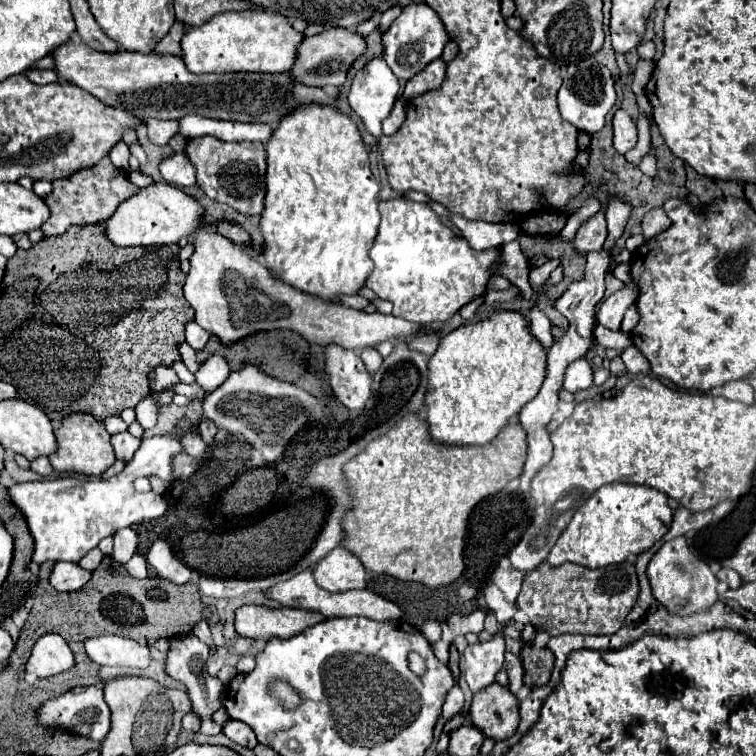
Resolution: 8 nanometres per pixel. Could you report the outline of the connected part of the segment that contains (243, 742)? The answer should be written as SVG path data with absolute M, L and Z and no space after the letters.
M228 720L228 722L224 724L224 734L226 734L232 742L236 742L236 744L240 744L240 746L246 746L246 748L254 748L254 746L258 744L254 732L252 732L246 724L242 724L242 722L238 722L238 720Z

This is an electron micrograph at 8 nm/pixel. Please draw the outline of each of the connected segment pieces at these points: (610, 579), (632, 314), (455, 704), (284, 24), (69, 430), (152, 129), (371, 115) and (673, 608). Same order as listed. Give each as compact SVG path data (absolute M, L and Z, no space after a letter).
M544 562L524 576L522 592L516 604L522 612L528 614L530 624L538 632L546 632L548 636L558 636L566 632L610 636L622 628L626 616L636 606L638 594L638 574L634 564L630 562L612 564L596 570L570 562L556 568Z
M630 308L628 312L626 312L626 316L624 316L624 320L622 320L622 324L620 324L620 330L622 332L626 332L626 334L630 334L632 332L632 328L638 324L638 312L636 312L636 308Z
M454 684L450 690L448 690L448 696L446 696L446 702L442 706L442 718L450 720L454 714L458 714L464 706L464 694L460 690L458 684Z
M264 10L224 12L214 16L202 26L186 28L182 36L182 60L194 74L234 74L234 72L288 72L296 58L296 48L302 42L302 34L296 32L290 22Z
M72 414L62 420L62 426L54 432L58 450L50 456L54 470L58 472L78 472L86 476L102 476L114 462L116 456L110 446L110 434L106 432L104 424L98 422L92 414Z
M146 120L148 138L152 144L166 146L168 140L178 132L178 120Z
M384 58L370 60L360 72L356 72L348 102L352 110L362 118L366 130L372 136L382 136L380 124L390 114L398 96L398 78L384 64Z
M684 536L664 542L664 546L654 554L654 558L648 564L648 578L650 578L652 594L656 596L656 600L662 602L668 608L668 612L678 616L704 612L718 598L716 594L718 578L712 574L708 564L704 564L704 560L694 556Z

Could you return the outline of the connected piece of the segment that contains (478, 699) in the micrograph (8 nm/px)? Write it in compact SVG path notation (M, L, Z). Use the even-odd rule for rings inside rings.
M494 682L474 694L470 704L470 720L488 738L506 740L518 728L518 700L508 688Z

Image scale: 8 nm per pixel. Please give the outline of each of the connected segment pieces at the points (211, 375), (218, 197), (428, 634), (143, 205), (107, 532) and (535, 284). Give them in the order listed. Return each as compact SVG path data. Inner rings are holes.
M214 354L214 356L210 356L210 358L200 366L200 370L196 372L196 382L198 382L206 392L212 392L212 390L216 390L216 388L228 378L226 370L230 372L226 360L224 360L222 356Z
M212 136L188 140L186 154L196 166L196 178L202 192L222 204L236 208L242 214L262 214L264 210L264 174L266 150L260 142L222 142Z
M426 620L426 622L422 624L420 632L422 632L422 636L424 636L430 644L434 644L434 642L440 640L440 622L438 622L438 620Z
M160 182L142 188L136 196L124 200L116 212L102 222L104 236L122 248L128 246L162 246L162 244L176 244L180 238L190 236L196 228L200 228L204 216L204 208L180 188Z
M180 434L144 438L134 458L128 462L128 466L120 474L108 480L82 482L78 478L66 476L66 478L56 478L56 480L26 482L26 484L10 486L8 494L12 502L22 510L28 522L28 528L34 536L32 560L38 564L48 562L48 560L50 562L62 562L62 560L78 562L92 548L96 548L102 538L114 536L120 528L164 516L168 506L164 497L152 492L136 493L132 482L140 476L152 476L152 474L162 480L170 480L172 456L182 452L178 438Z
M550 260L541 267L531 270L529 274L529 283L531 288L538 290L549 278L551 272L560 265L560 260Z

